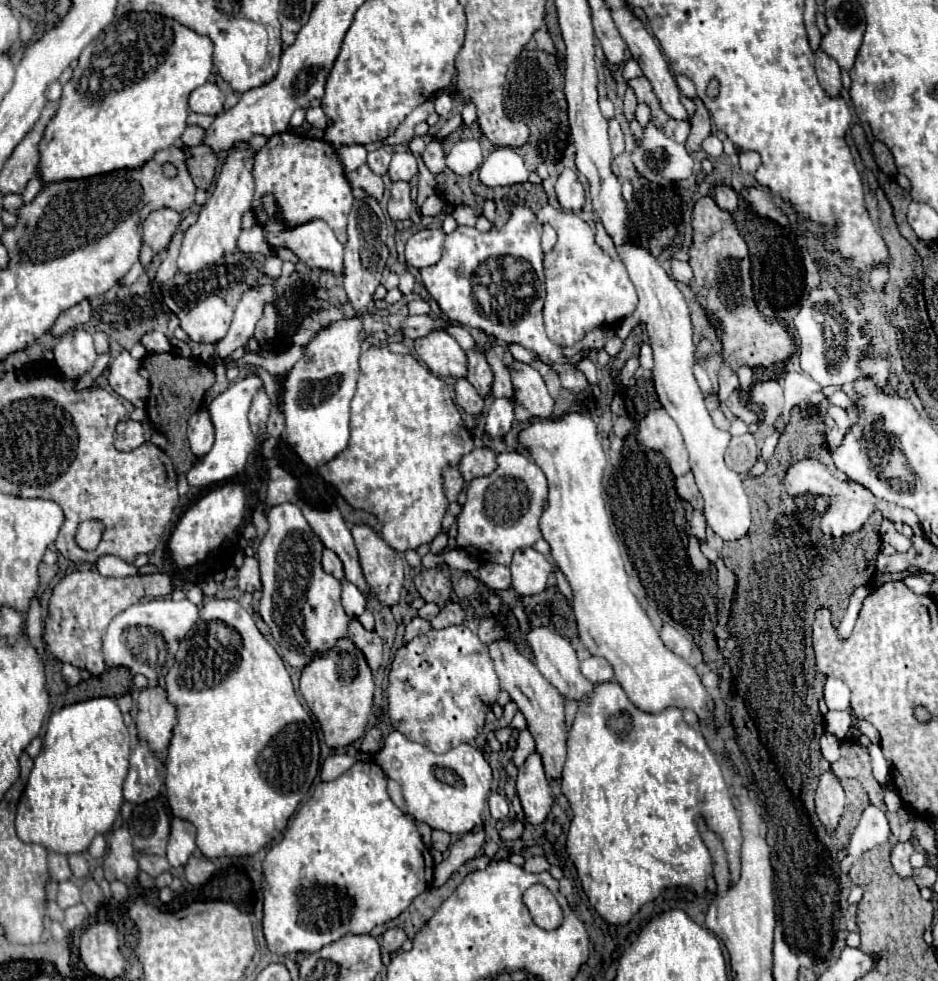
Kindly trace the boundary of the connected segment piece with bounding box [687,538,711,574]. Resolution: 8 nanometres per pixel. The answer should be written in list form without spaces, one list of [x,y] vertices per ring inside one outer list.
[[[689,538],[689,560],[691,560],[691,566],[699,572],[699,574],[707,574],[709,572],[709,566],[711,566],[711,562],[701,554],[701,550],[699,550],[699,542],[697,542],[697,538]]]

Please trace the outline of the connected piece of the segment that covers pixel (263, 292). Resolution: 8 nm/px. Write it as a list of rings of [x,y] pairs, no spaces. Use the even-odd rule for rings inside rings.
[[[253,286],[243,294],[235,308],[235,318],[229,326],[227,336],[217,342],[217,354],[221,358],[229,356],[231,352],[245,346],[253,338],[255,324],[263,316],[263,306],[273,300],[275,300],[273,286]]]

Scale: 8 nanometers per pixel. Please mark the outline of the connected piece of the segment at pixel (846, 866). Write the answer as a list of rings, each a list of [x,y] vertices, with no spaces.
[[[869,806],[857,828],[853,830],[853,836],[851,836],[851,842],[849,842],[849,850],[845,854],[845,858],[841,860],[841,872],[847,874],[851,870],[851,866],[861,858],[863,852],[883,844],[889,836],[889,824],[887,824],[887,818],[881,810],[877,810],[875,806]]]

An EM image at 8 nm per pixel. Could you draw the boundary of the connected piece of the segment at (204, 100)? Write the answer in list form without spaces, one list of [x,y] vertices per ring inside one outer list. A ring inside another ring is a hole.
[[[205,82],[189,94],[189,108],[197,114],[217,116],[223,110],[223,102],[225,102],[225,96],[213,82]]]

